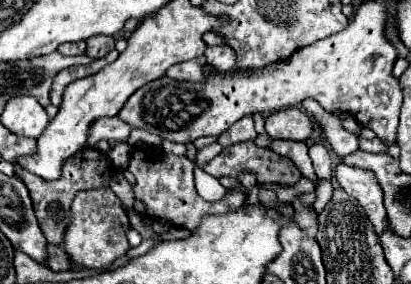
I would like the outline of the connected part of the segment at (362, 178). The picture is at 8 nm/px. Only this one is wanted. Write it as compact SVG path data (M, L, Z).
M337 165L335 175L339 185L361 203L365 209L369 221L373 223L373 229L377 235L381 235L387 229L387 213L383 207L383 191L371 171L349 167L349 165Z

